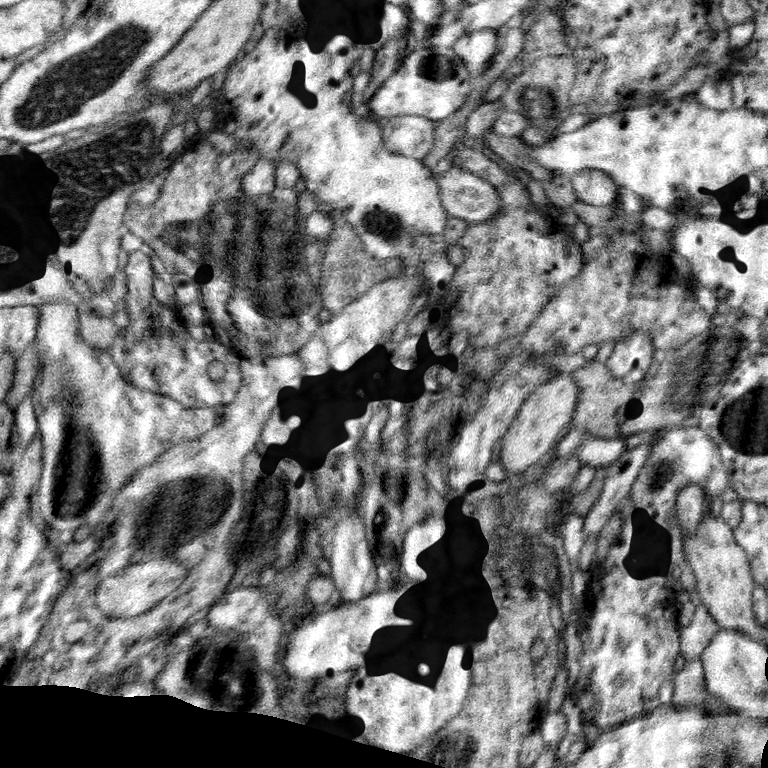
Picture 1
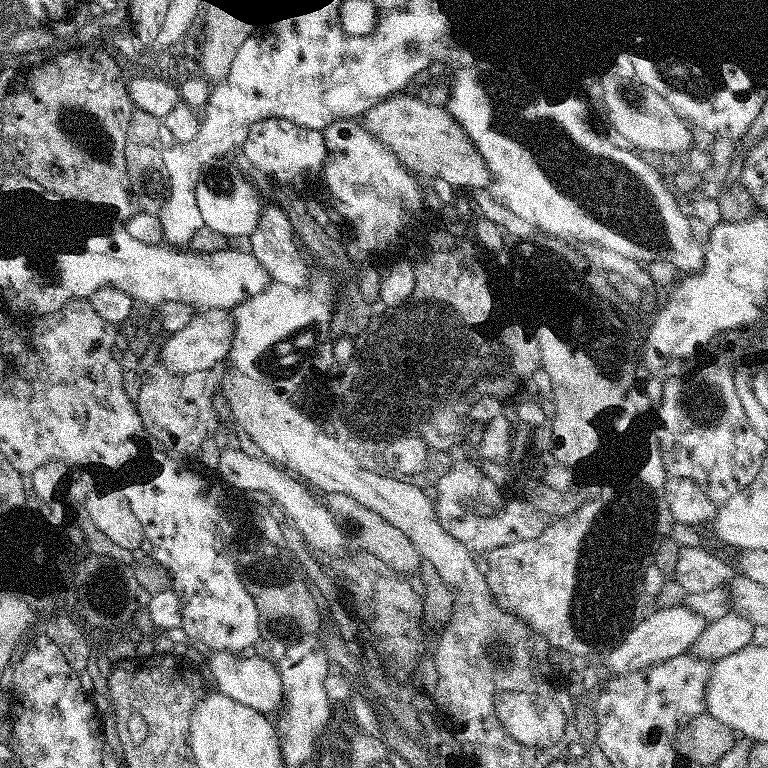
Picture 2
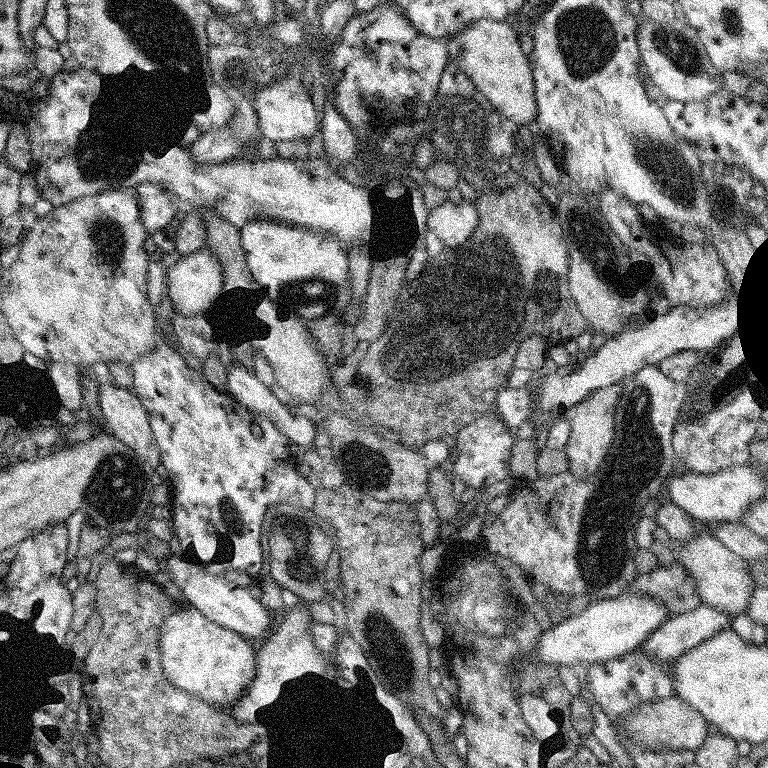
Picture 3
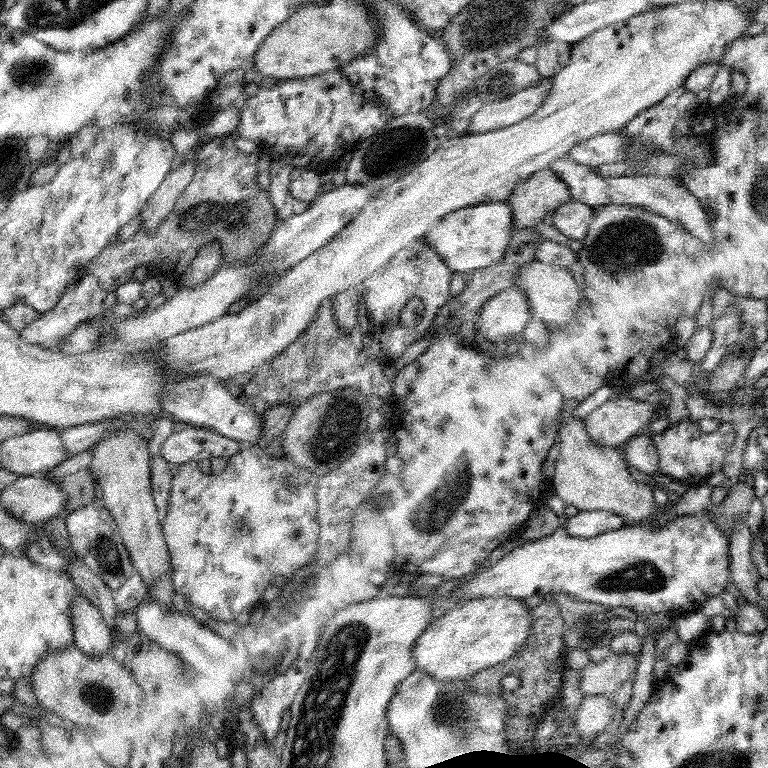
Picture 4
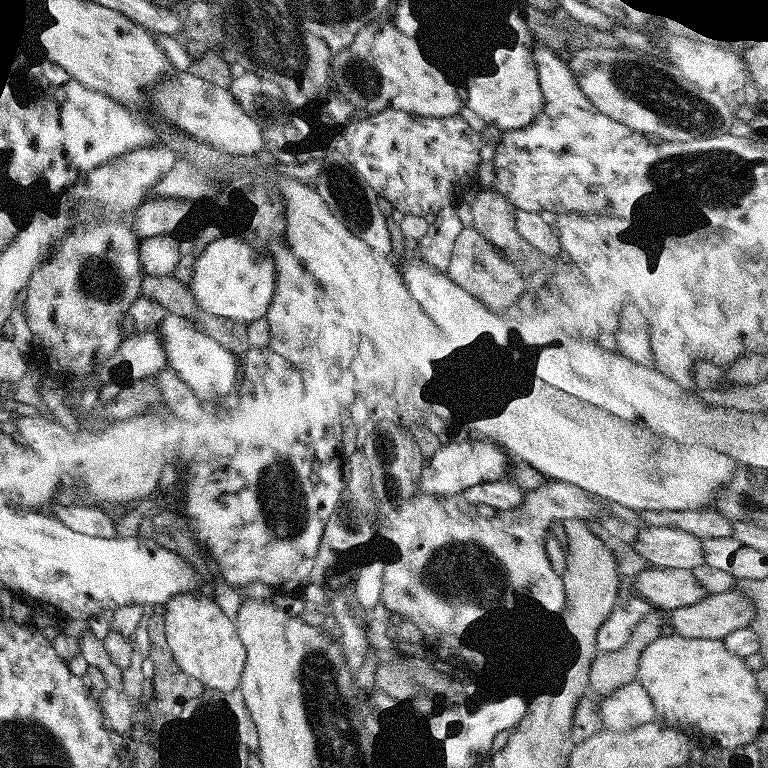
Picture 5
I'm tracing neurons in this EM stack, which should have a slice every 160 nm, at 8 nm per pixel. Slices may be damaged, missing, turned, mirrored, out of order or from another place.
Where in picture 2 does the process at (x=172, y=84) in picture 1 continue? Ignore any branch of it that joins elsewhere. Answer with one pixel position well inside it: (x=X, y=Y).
(x=425, y=139)

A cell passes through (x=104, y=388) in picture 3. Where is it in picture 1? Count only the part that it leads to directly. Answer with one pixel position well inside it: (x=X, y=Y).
(x=541, y=420)

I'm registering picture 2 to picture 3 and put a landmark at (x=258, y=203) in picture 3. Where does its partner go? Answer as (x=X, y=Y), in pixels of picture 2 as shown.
(x=215, y=288)

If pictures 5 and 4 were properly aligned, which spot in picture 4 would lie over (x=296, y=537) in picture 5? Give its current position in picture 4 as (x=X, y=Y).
(x=414, y=522)

